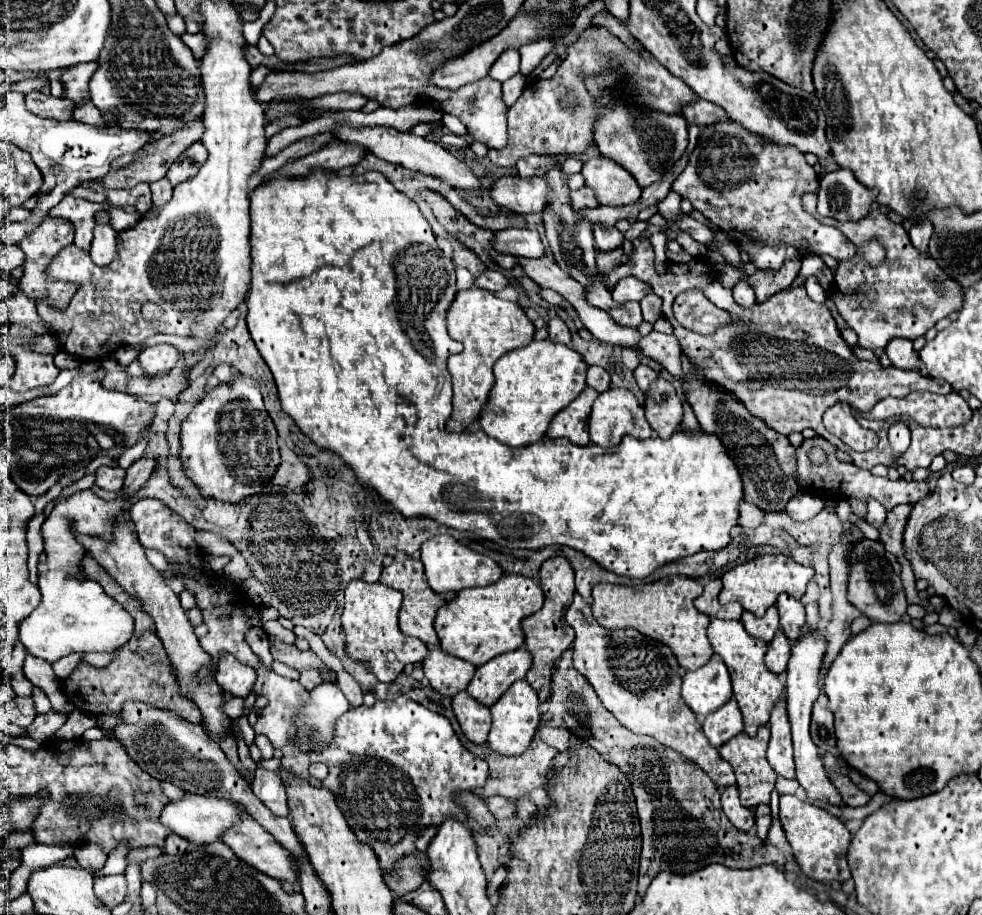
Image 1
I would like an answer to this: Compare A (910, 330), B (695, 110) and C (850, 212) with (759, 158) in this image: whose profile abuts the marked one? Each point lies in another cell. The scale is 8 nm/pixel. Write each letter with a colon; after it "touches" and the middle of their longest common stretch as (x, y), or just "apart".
A: touches (825, 223)
B: touches (716, 123)
C: touches (818, 184)

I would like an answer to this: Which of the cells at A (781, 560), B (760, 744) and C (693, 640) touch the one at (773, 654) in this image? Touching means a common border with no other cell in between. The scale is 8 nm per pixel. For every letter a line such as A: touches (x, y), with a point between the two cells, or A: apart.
A: apart
B: apart
C: apart

